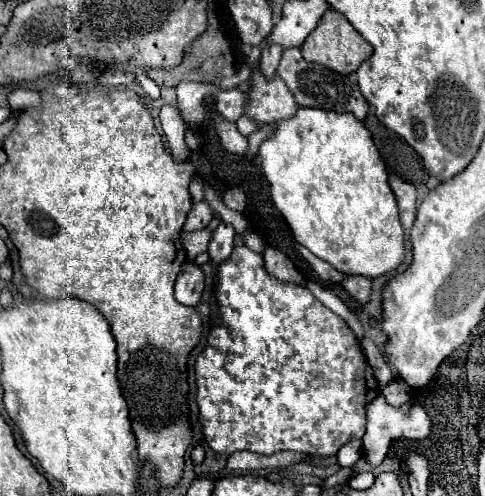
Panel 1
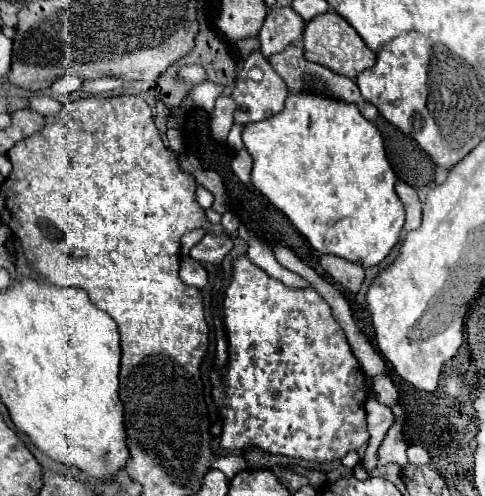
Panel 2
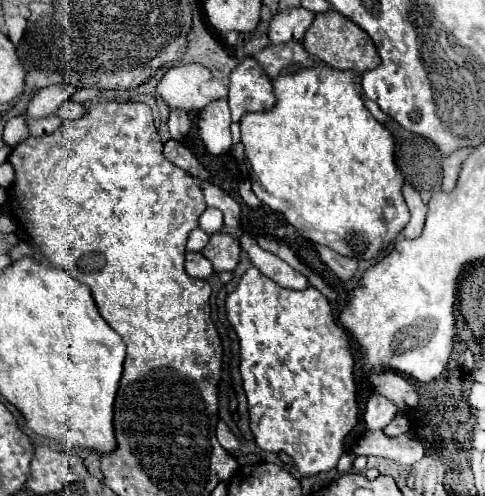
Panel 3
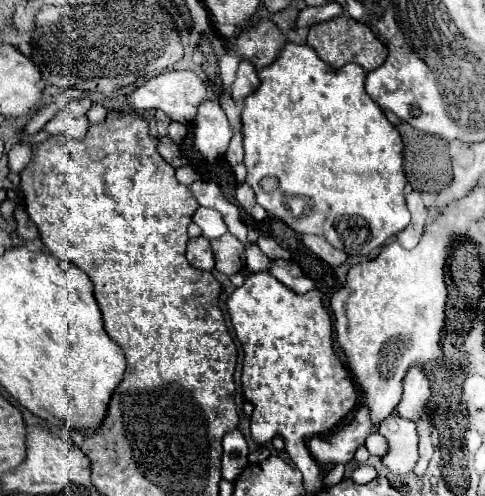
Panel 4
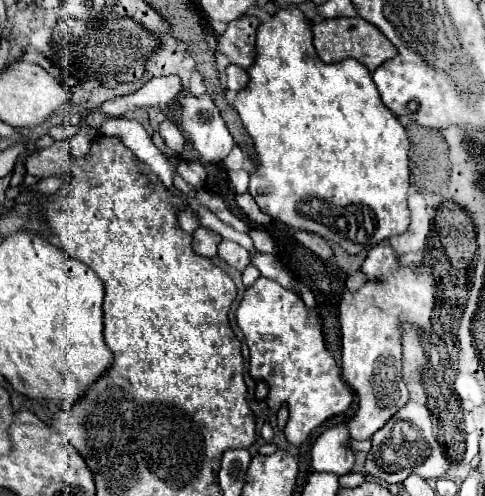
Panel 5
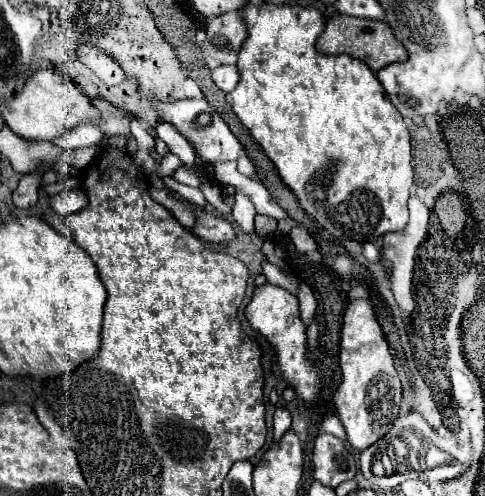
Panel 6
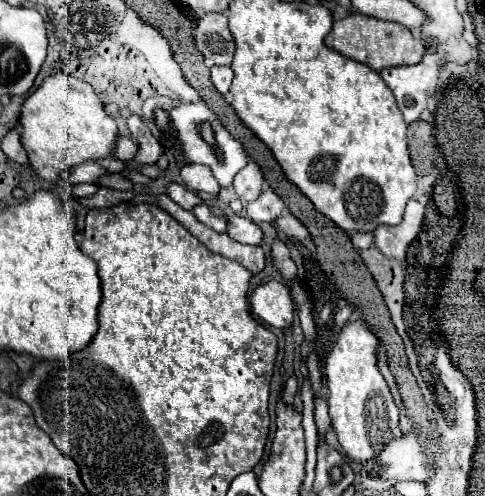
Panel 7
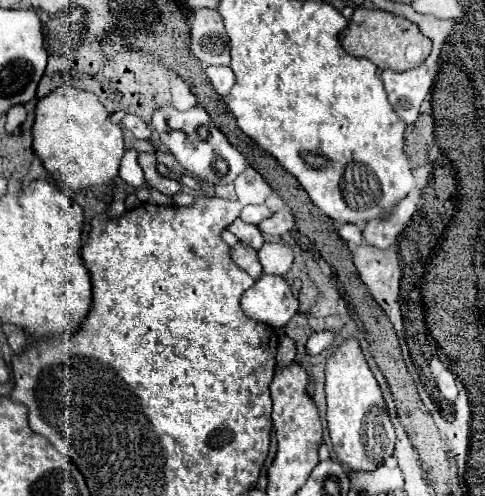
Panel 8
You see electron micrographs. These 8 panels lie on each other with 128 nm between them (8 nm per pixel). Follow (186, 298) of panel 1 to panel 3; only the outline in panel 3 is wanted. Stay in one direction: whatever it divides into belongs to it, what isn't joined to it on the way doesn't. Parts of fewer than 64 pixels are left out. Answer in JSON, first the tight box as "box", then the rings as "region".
{"box":[184,252,214,280],"region":[[[188,252],[184,268],[186,268],[188,276],[198,278],[198,280],[206,280],[214,272],[212,264],[208,264],[208,260],[200,252]]]}

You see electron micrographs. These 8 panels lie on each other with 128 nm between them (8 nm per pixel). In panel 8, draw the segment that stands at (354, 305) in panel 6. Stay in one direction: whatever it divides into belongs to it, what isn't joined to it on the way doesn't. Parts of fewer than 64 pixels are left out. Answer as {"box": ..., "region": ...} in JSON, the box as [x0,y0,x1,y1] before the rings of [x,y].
{"box":[326,338,394,472],"region":[[[356,338],[342,340],[342,344],[326,360],[326,402],[330,440],[342,464],[356,472],[368,472],[380,464],[380,456],[384,456],[384,452],[394,452],[394,426],[390,422],[382,390],[368,368]]]}

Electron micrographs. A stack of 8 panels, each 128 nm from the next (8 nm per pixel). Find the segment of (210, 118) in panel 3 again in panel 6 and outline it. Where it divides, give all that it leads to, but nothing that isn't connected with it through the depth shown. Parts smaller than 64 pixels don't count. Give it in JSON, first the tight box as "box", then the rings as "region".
{"box":[154,100,244,162],"region":[[[174,100],[174,102],[154,102],[156,110],[160,112],[160,118],[164,122],[170,122],[182,136],[188,138],[188,142],[194,146],[198,156],[208,162],[226,162],[226,160],[238,160],[238,156],[244,154],[242,144],[238,138],[230,132],[228,124],[216,114],[216,110],[204,100]]]}

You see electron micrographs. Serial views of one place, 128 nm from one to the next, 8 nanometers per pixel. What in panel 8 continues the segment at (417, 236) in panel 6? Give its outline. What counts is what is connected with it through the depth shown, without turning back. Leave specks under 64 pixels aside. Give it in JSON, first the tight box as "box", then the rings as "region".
{"box":[364,198,418,248],"region":[[[404,198],[398,202],[396,210],[386,220],[372,220],[372,224],[364,226],[364,240],[376,248],[394,248],[400,232],[410,224],[412,216],[416,214],[418,204],[412,198]]]}

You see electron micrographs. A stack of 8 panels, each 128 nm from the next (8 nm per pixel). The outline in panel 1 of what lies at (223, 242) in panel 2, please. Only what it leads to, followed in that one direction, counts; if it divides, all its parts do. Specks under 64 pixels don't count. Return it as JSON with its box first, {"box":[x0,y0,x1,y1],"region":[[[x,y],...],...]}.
{"box":[180,228,212,260],"region":[[[202,228],[202,230],[194,230],[194,232],[184,232],[180,234],[180,240],[188,252],[188,258],[194,260],[200,252],[206,252],[208,250],[208,242],[212,238],[212,232],[208,228]]]}

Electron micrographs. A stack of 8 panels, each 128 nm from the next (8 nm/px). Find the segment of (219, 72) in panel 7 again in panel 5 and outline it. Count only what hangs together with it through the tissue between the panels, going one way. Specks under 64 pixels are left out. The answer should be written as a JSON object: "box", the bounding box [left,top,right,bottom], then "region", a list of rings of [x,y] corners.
{"box":[226,64,248,92],"region":[[[230,64],[226,72],[228,72],[228,88],[230,90],[240,92],[242,88],[246,88],[246,84],[248,84],[248,72],[244,68],[240,68],[236,64]]]}

